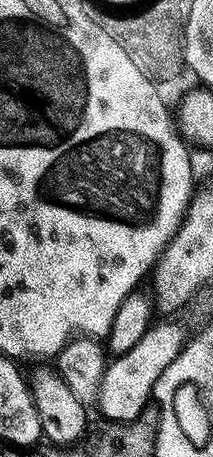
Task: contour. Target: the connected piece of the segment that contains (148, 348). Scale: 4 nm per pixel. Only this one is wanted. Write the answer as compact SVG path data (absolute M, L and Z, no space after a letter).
M168 318L165 324L153 323L151 328L136 346L126 353L117 355L107 365L101 382L98 407L104 420L136 420L138 414L153 399L152 391L162 378L162 370L178 358L183 350L190 332L187 332L176 318Z

